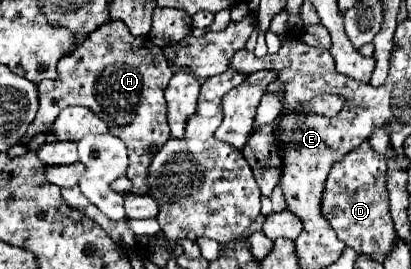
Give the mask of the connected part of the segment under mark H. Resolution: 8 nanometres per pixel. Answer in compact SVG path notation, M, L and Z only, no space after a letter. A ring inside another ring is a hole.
M119 19L103 23L89 35L71 55L63 57L57 65L57 79L47 79L39 87L39 111L33 123L29 125L27 135L21 137L21 143L27 143L29 137L51 129L53 119L61 109L69 105L85 105L109 127L109 133L119 137L129 151L129 169L127 177L133 187L131 193L145 195L147 185L147 167L153 155L169 139L167 107L163 91L173 77L173 71L165 59L161 47L157 47L147 37L135 37L129 33L127 25Z

